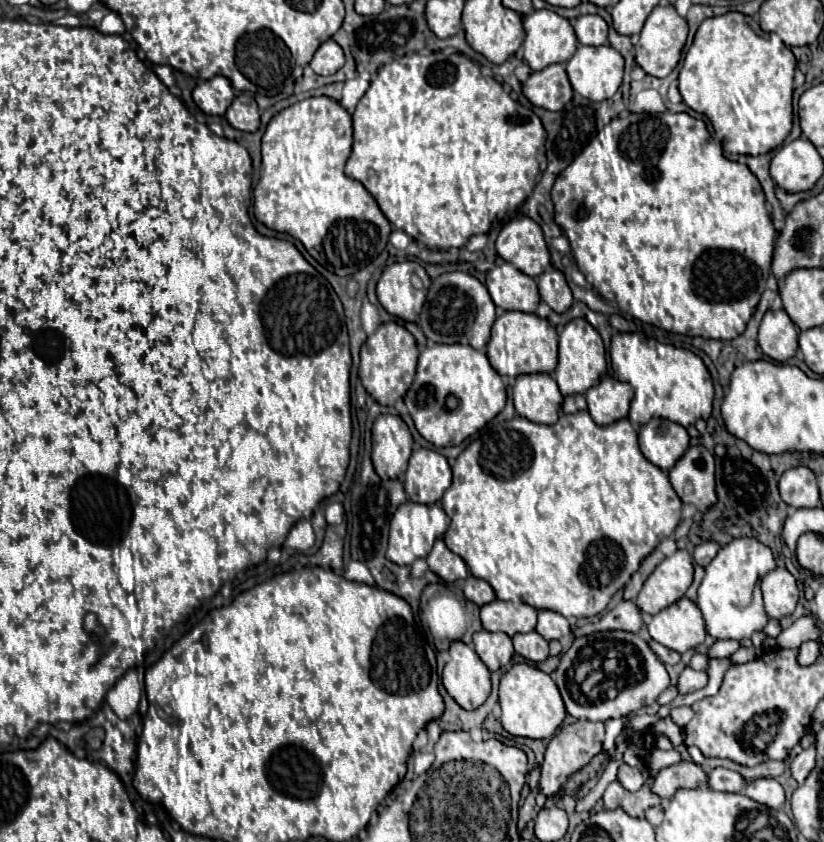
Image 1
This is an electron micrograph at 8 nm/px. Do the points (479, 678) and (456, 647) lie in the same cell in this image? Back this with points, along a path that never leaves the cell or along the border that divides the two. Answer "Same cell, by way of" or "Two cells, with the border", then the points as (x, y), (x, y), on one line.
Same cell, by way of (469, 660)

